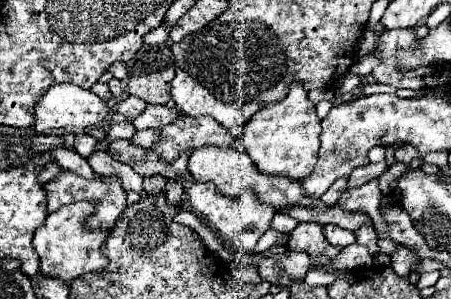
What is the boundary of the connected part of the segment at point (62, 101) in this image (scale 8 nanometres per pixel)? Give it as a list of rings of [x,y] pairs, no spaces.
[[[58,84],[50,88],[42,100],[34,106],[34,118],[36,118],[36,132],[40,134],[54,134],[54,132],[70,132],[76,136],[76,152],[84,158],[88,158],[94,152],[94,138],[88,134],[88,128],[94,124],[100,124],[106,120],[110,108],[104,100],[100,100],[92,90],[84,90],[72,84]]]

